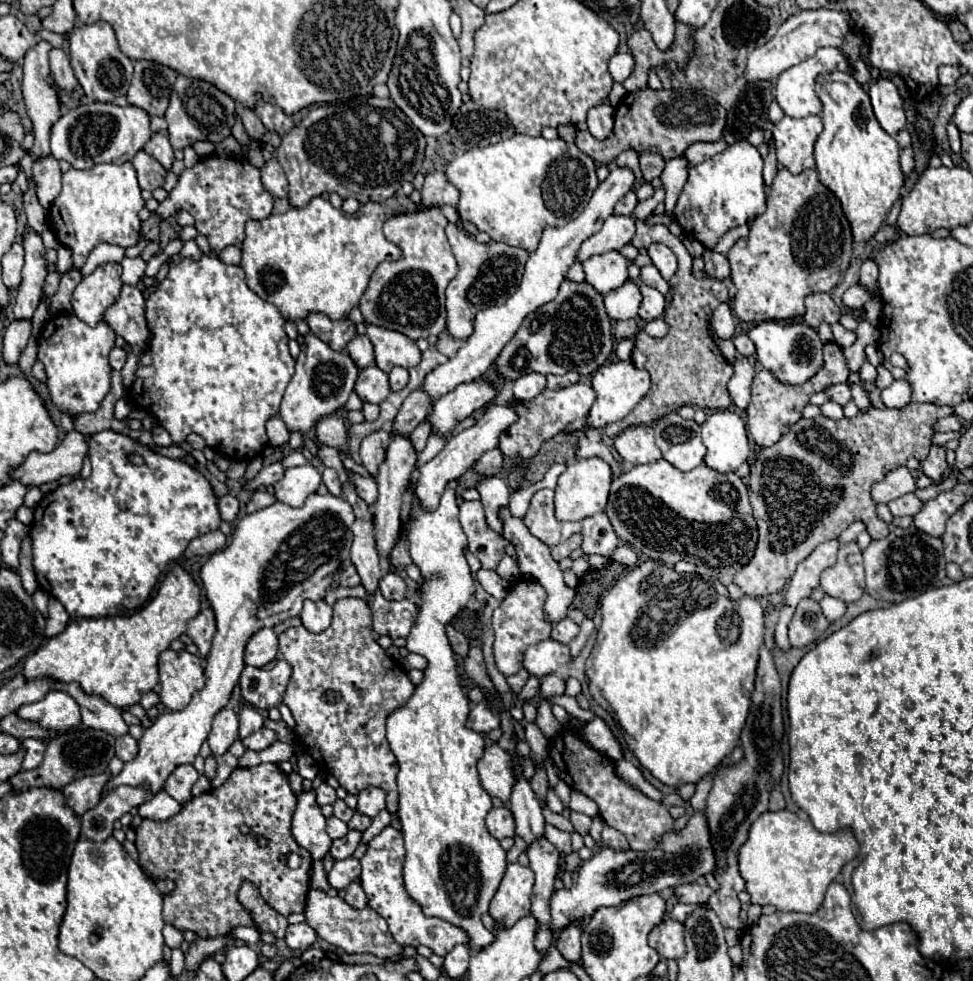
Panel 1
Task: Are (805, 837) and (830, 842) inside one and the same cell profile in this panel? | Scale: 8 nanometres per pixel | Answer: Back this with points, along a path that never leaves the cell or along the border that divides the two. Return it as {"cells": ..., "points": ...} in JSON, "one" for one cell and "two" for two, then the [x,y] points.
{"cells":"one","points":[[818,839]]}

